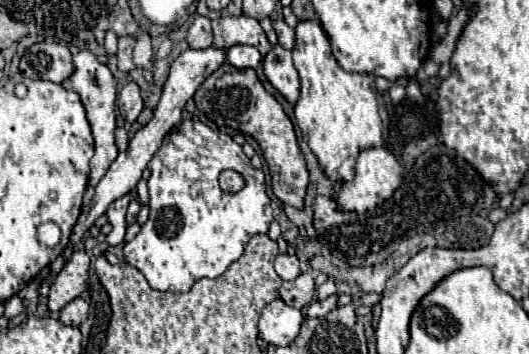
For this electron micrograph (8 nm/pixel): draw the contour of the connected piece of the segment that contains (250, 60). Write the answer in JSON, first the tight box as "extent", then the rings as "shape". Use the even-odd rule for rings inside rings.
{"extent":[228,45,260,69],"shape":[[[234,45],[228,49],[228,63],[234,65],[236,69],[244,69],[244,67],[258,67],[260,65],[260,53],[256,47],[252,45]]]}

